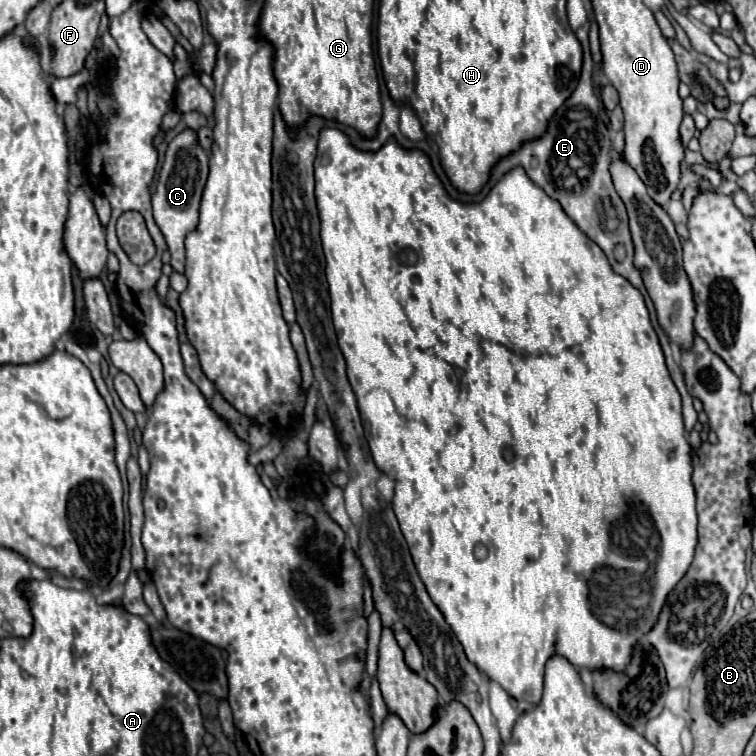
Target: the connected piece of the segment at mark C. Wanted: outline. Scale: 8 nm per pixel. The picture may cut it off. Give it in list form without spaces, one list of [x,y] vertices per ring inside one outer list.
[[[184,129],[178,133],[166,147],[164,163],[158,173],[156,191],[152,193],[152,207],[154,207],[154,221],[160,227],[168,251],[170,251],[170,265],[174,271],[184,271],[184,237],[198,225],[198,207],[200,197],[208,179],[208,155],[200,147],[196,131]]]

